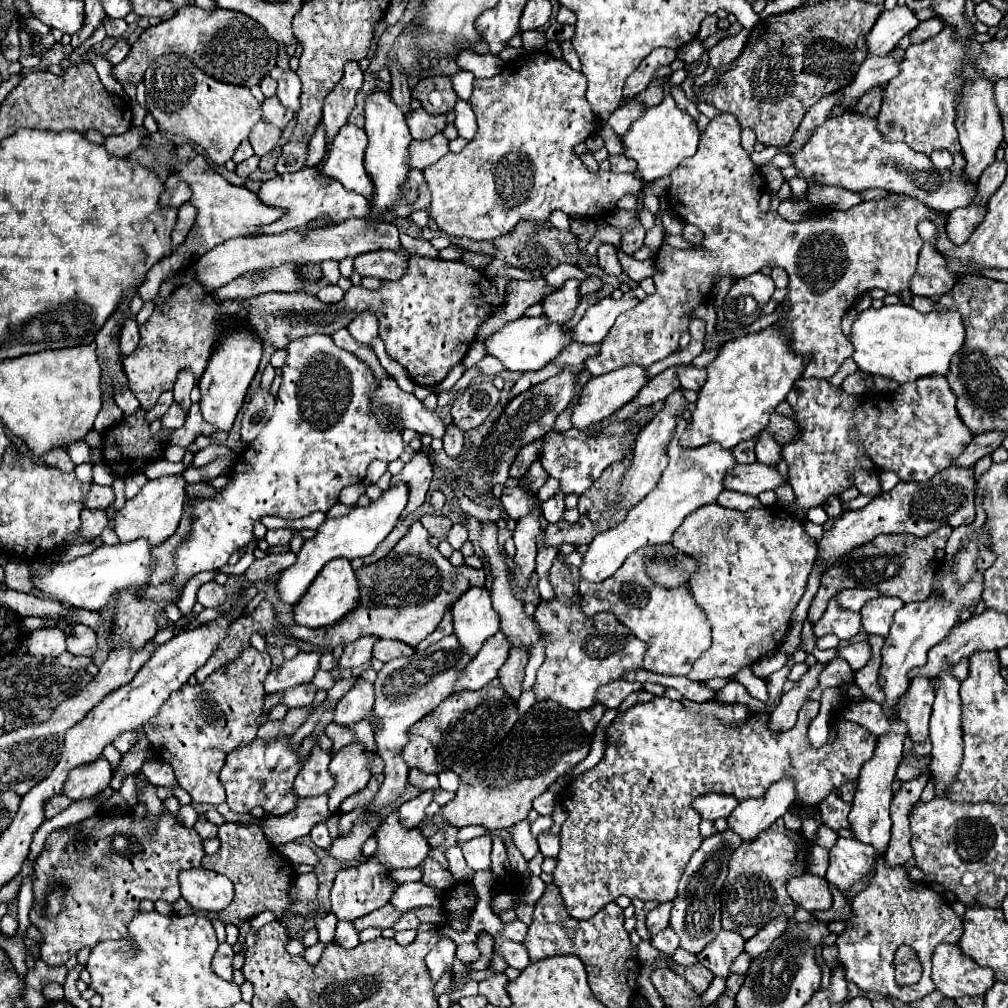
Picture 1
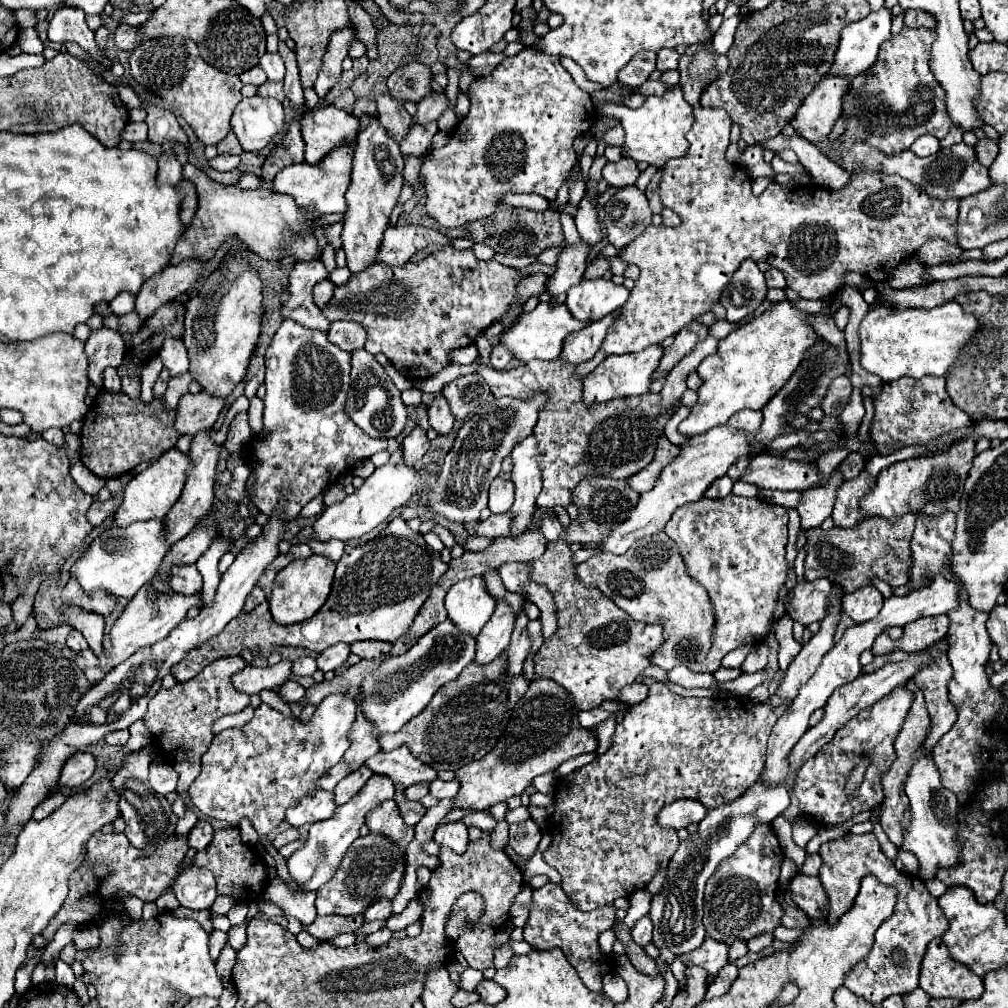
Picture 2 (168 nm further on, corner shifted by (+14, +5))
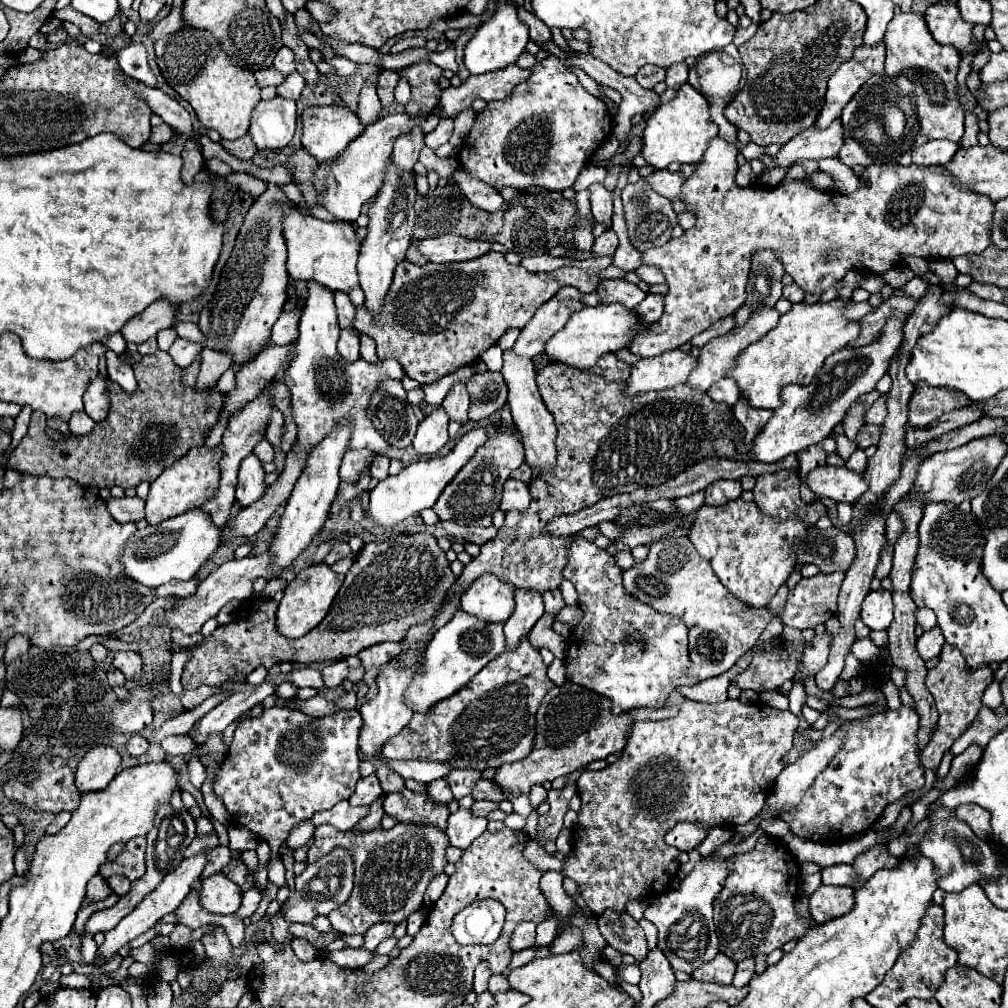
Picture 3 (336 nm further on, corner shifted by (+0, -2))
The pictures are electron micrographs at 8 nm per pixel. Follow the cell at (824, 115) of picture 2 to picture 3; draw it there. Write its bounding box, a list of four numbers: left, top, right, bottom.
[773,119,843,167]

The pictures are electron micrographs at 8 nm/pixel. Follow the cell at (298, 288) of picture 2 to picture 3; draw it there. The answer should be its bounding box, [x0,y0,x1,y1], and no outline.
[261,309,301,351]

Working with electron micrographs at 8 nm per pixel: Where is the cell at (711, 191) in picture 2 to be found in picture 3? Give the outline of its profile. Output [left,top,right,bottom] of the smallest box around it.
[631,137,995,357]

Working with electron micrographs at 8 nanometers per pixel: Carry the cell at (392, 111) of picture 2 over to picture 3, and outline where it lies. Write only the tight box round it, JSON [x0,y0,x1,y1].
[393,127,423,171]

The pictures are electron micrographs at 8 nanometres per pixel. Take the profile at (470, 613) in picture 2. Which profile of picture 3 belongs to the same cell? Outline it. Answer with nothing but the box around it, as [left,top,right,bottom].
[461,573,515,623]

